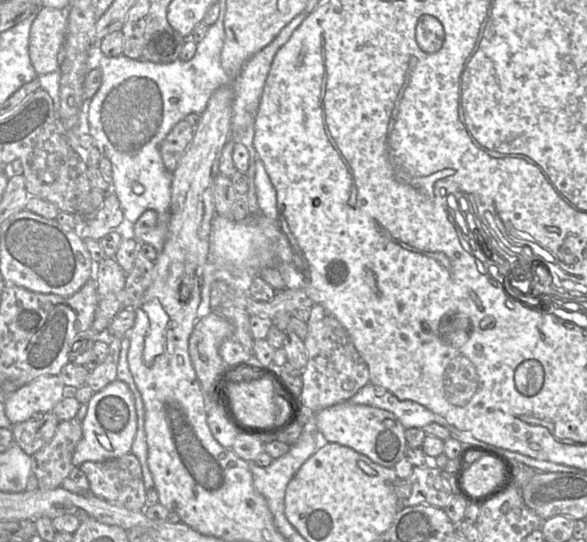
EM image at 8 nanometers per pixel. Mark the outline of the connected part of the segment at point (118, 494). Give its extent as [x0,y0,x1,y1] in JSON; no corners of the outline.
[80,452,147,511]

